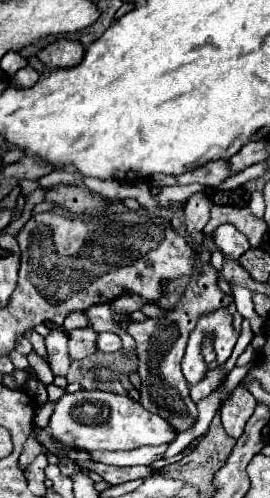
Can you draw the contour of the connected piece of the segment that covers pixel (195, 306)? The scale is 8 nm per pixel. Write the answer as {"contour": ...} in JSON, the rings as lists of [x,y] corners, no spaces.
{"contour":[[[195,193],[187,199],[187,207],[185,207],[185,227],[187,233],[193,239],[193,251],[195,251],[195,273],[189,277],[189,283],[185,285],[185,291],[179,299],[179,303],[163,317],[163,319],[147,319],[143,323],[129,323],[129,325],[121,325],[121,321],[117,321],[111,311],[109,305],[99,305],[99,307],[89,307],[87,315],[93,321],[93,329],[95,331],[118,333],[123,327],[129,335],[135,339],[137,347],[137,373],[141,377],[141,387],[139,387],[139,403],[147,409],[147,411],[155,411],[157,415],[163,415],[163,419],[167,419],[169,423],[175,425],[177,431],[185,431],[189,429],[195,419],[197,419],[197,407],[193,403],[193,399],[189,397],[189,389],[187,389],[187,381],[181,373],[181,357],[185,353],[185,345],[189,339],[189,331],[193,331],[195,327],[195,319],[199,319],[199,315],[203,311],[213,311],[215,307],[221,305],[229,305],[233,303],[233,297],[227,297],[219,291],[217,287],[217,271],[211,267],[209,263],[209,247],[205,245],[205,237],[203,237],[203,227],[209,221],[209,211],[211,211],[211,201],[205,197],[205,193]]]}

